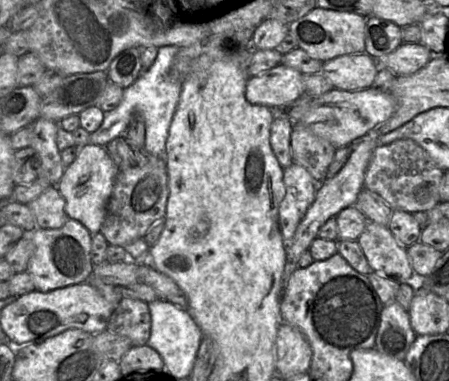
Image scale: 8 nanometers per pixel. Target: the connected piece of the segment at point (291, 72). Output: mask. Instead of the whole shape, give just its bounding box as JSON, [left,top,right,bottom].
[246,64,305,108]

